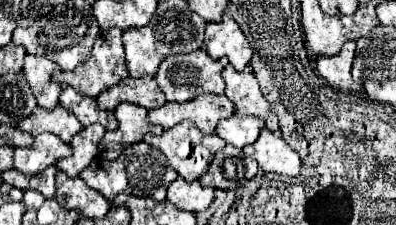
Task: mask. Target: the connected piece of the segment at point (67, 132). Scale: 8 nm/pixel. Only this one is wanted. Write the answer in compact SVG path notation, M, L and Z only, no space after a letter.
M62 105L54 107L54 109L42 109L36 107L36 111L32 111L32 115L28 119L22 119L18 123L20 131L28 131L30 135L40 135L40 133L54 133L58 135L64 143L70 143L72 137L82 129L80 121Z

